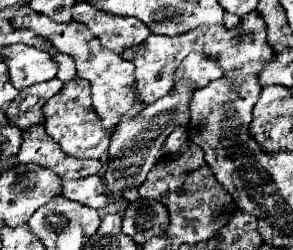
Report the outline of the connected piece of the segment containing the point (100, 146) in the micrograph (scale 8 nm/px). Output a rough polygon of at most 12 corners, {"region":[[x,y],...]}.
{"region":[[73,77],[45,105],[45,131],[77,159],[101,159],[109,135],[89,81]]}

